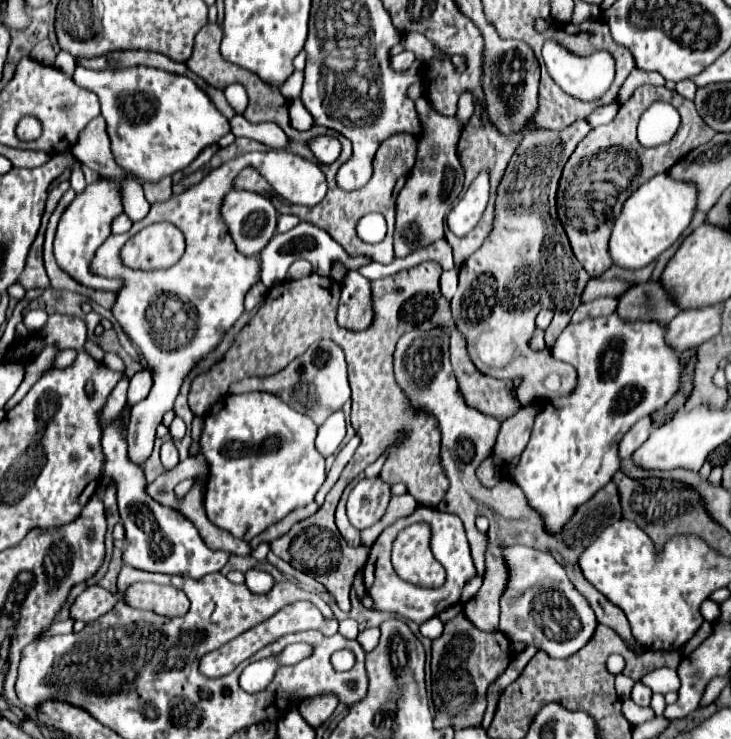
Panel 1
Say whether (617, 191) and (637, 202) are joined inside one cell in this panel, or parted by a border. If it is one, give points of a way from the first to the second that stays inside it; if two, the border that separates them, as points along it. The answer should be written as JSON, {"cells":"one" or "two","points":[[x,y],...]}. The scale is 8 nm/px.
{"cells":"two","points":[[615,265],[609,250],[609,240],[617,216],[620,216],[622,205],[640,187],[641,183],[649,181],[654,175],[669,172]]}

